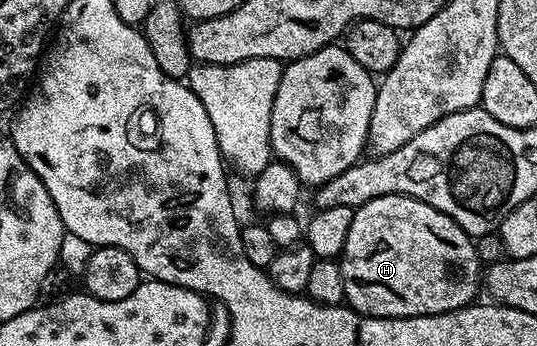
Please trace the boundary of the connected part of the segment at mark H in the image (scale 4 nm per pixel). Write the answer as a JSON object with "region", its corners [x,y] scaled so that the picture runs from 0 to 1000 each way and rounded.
{"region":[[[709,566],[693,572],[659,604],[648,699],[641,699],[633,760],[642,876],[672,913],[760,919],[810,913],[873,890],[894,844],[894,775],[885,697],[834,618],[797,595],[765,566]]]}

